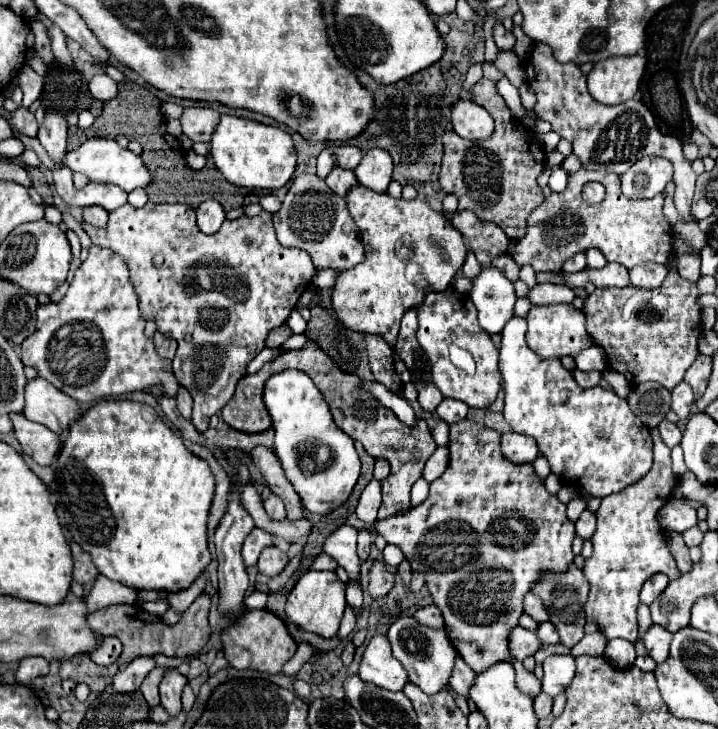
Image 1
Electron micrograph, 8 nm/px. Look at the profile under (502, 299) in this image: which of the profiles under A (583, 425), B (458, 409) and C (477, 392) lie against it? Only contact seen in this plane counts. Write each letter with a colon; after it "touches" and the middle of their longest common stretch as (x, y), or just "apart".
A: touches (506, 323)
B: apart
C: touches (477, 316)

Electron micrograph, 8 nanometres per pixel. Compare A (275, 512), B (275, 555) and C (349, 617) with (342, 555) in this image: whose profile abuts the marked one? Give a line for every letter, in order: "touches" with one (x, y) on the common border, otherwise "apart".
A: apart
B: apart
C: apart

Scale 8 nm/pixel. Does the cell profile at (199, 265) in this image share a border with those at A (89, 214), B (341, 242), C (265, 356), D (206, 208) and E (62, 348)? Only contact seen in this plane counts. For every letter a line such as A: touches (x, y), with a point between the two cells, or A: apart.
A: touches (96, 226)
B: touches (292, 246)
C: touches (254, 357)
D: touches (201, 229)
E: touches (129, 275)

